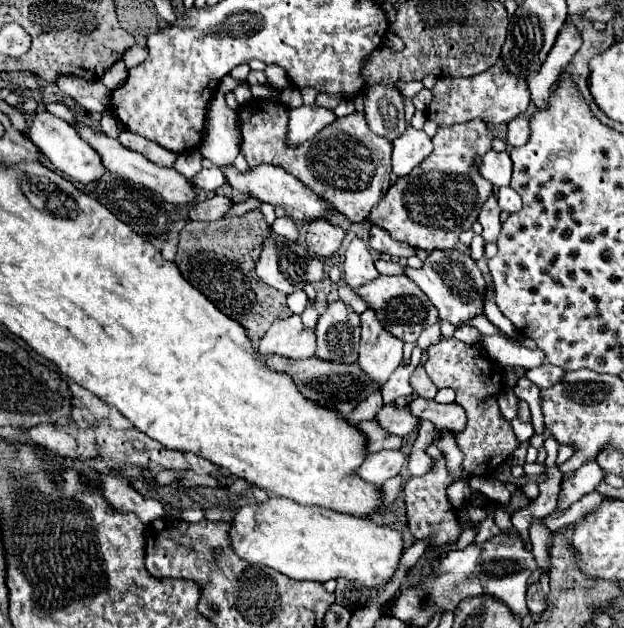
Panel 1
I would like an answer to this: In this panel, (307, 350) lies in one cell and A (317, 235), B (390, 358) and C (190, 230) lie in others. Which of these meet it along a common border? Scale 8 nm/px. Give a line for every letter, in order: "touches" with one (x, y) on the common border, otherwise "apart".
A: apart
B: apart
C: touches (271, 324)

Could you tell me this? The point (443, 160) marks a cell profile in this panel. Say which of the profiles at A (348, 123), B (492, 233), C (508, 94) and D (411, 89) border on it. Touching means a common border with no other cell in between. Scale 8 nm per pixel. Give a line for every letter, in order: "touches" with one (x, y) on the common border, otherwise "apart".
A: touches (378, 203)
B: touches (482, 205)
C: touches (466, 121)
D: apart

